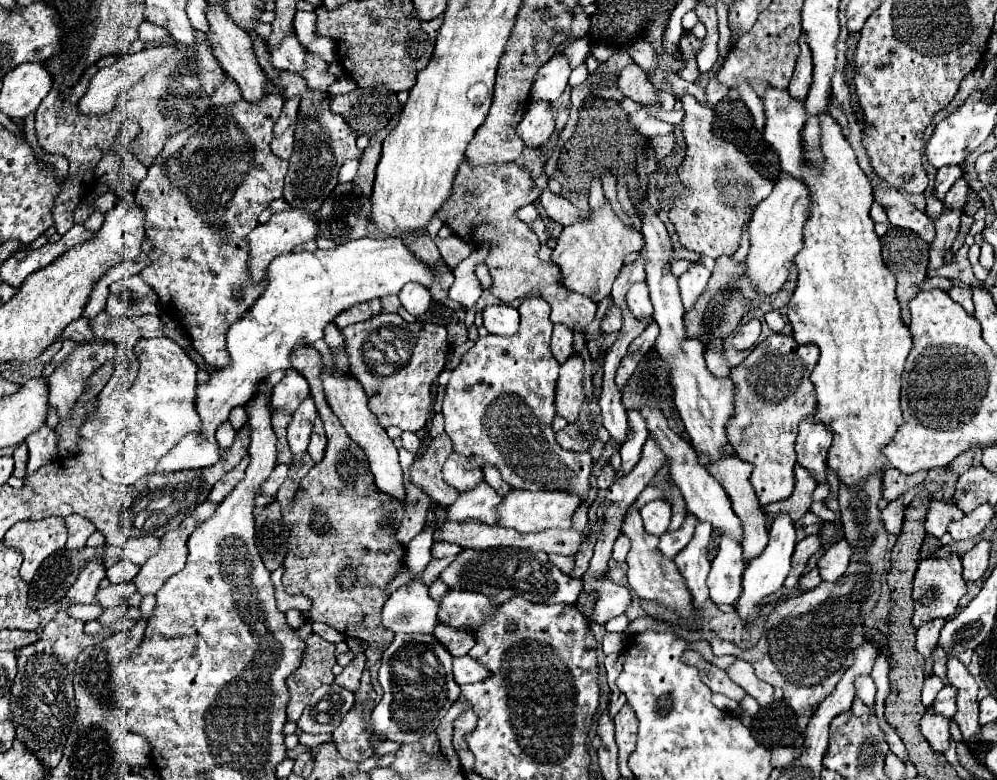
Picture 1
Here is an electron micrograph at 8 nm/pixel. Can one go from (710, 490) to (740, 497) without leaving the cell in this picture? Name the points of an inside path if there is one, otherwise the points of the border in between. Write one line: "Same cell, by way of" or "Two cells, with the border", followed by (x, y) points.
Two cells, with the border (706, 466), (709, 475), (712, 475), (725, 489), (734, 514), (741, 520), (744, 531), (742, 544)

